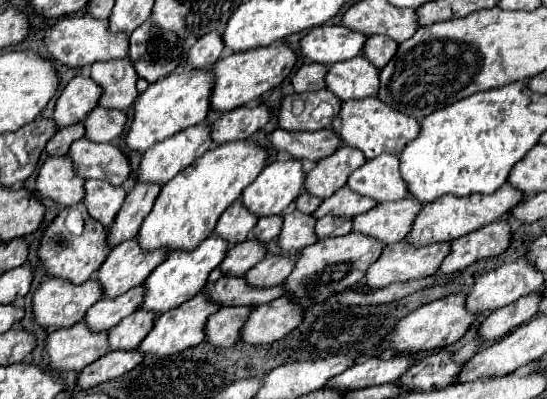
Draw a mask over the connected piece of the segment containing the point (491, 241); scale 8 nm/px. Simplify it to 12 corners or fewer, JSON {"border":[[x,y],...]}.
{"border":[[505,221],[461,239],[441,263],[441,273],[501,255],[511,243]]}

